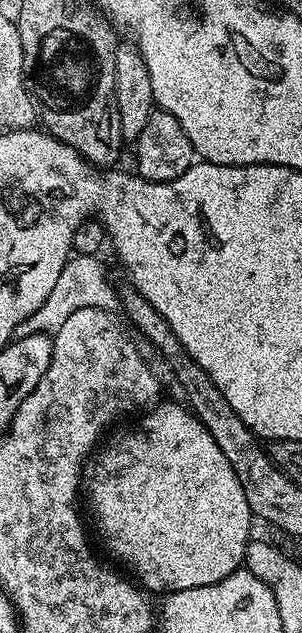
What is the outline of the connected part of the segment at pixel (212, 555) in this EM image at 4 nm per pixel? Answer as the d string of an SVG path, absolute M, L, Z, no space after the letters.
M165 400L163 403L157 404L151 411L145 412L140 419L140 426L133 433L112 437L108 442L105 440L89 456L82 474L83 496L88 496L92 517L96 520L97 527L104 532L105 547L129 569L127 572L145 590L151 591L153 589L154 592L160 593L159 595L167 595L186 591L190 587L210 587L210 583L218 583L222 579L226 579L226 575L230 575L234 570L243 566L247 545L254 533L252 532L254 514L250 511L250 503L246 503L242 483L238 483L238 475L234 475L234 467L230 467L226 455L222 455L222 447L218 447L218 443L214 443L214 435L210 435L210 431L206 431L206 427L196 418L196 414L191 409Z

